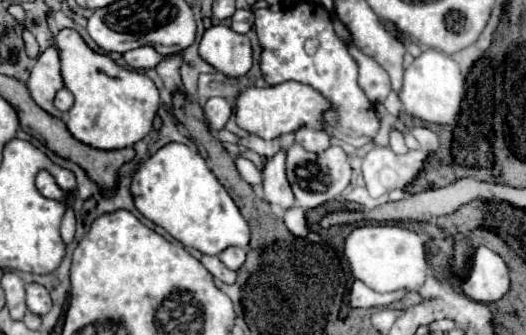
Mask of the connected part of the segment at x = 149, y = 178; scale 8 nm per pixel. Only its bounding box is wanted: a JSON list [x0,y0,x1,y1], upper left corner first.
[131,143,249,255]

